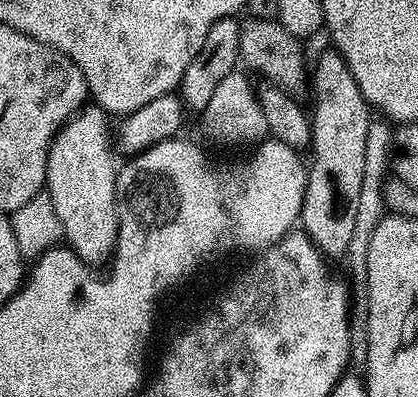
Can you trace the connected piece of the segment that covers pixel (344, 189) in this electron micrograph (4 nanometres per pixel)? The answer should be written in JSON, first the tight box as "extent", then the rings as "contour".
{"extent":[299,51,373,258],"contour":[[[335,51],[322,54],[317,59],[316,66],[311,66],[310,93],[316,96],[316,106],[310,109],[312,161],[310,157],[310,164],[307,166],[308,182],[304,188],[299,224],[325,258],[343,258],[354,235],[354,218],[358,216],[358,195],[362,195],[362,175],[366,167],[366,131],[370,131],[373,118],[370,116],[368,101],[362,95],[358,83],[354,83],[354,75],[350,75],[350,67],[346,67],[342,55]]]}

